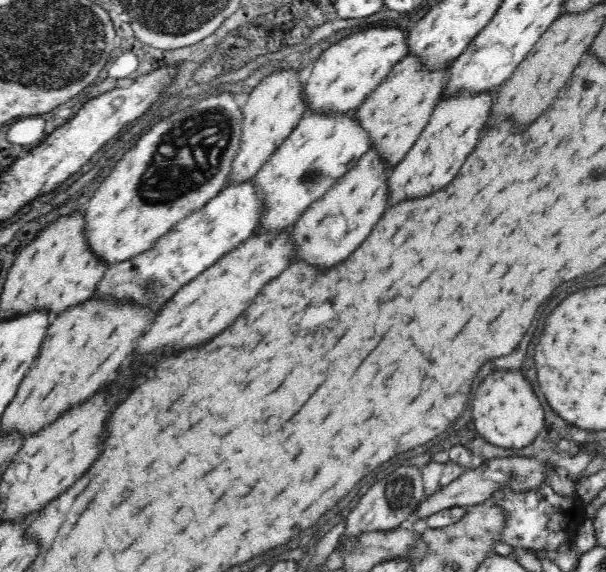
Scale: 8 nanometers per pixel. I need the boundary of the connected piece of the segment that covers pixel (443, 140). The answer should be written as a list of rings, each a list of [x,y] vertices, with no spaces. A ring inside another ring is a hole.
[[[496,90],[484,91],[475,95],[456,93],[441,99],[414,146],[388,176],[388,190],[394,202],[432,194],[444,188],[458,174],[460,166],[478,144],[480,132],[484,130],[490,116],[495,92]]]

